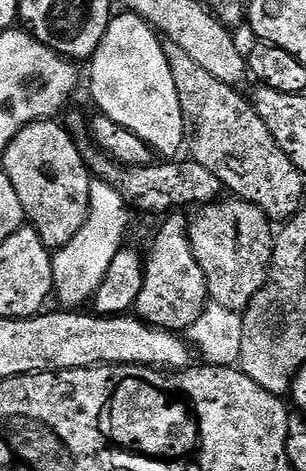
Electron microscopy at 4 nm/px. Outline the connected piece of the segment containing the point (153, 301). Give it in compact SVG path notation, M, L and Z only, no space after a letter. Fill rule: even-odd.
M173 210L162 220L151 257L145 261L145 278L133 308L134 314L149 326L172 333L186 333L209 302L205 273L201 273L201 265L197 265L197 257L193 257L187 236L189 219L183 214L182 210Z

